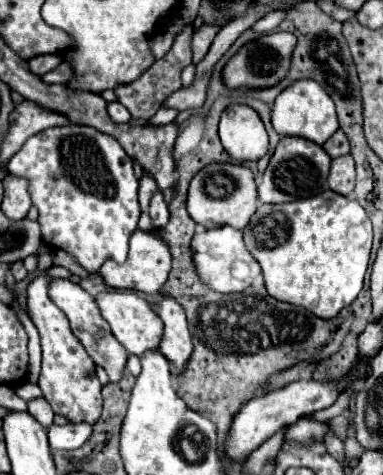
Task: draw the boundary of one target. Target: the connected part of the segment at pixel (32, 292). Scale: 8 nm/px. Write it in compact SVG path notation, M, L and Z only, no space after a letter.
M38 276L28 284L28 310L42 340L42 370L38 376L38 386L42 388L44 398L52 406L54 414L66 416L72 424L94 424L102 412L102 384L96 376L92 358L86 354L84 346L70 334L66 316L50 300L48 280L48 276Z

